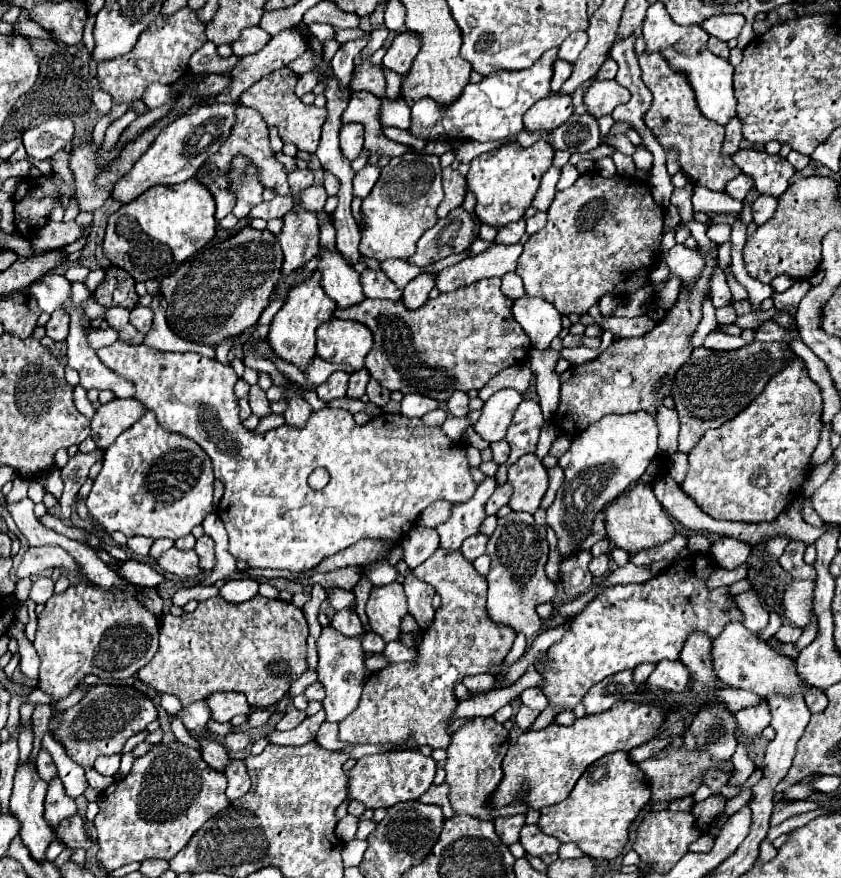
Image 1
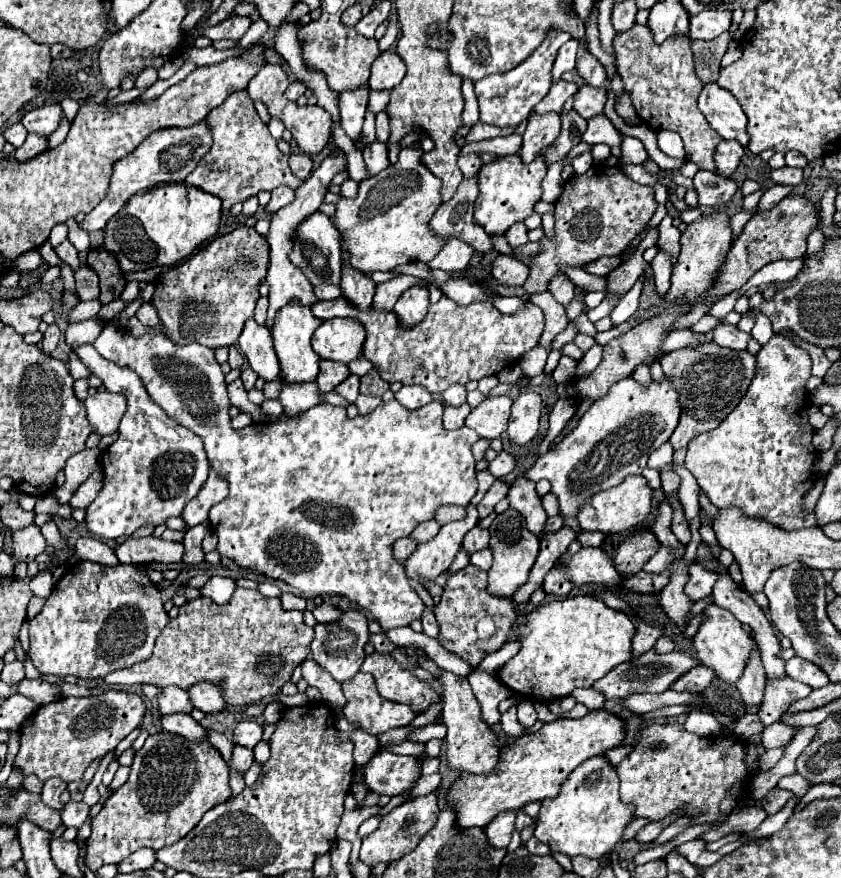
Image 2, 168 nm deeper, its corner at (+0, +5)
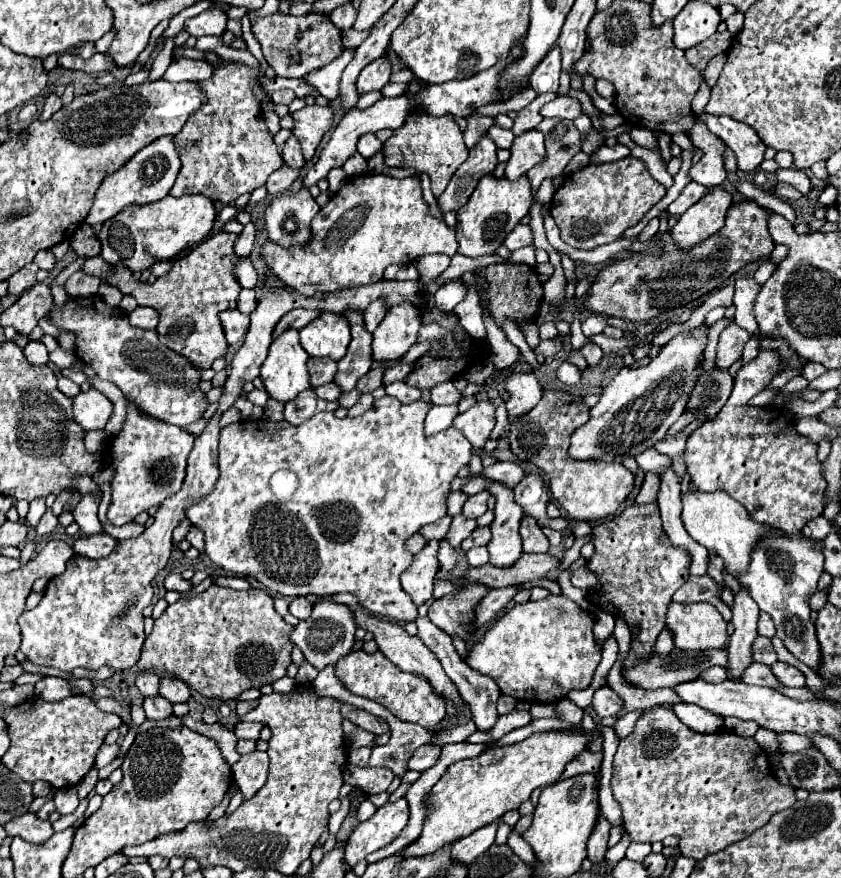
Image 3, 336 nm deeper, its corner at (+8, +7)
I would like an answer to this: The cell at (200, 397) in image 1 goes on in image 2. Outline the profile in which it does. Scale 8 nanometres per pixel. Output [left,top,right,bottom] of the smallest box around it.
[92,325,480,631]

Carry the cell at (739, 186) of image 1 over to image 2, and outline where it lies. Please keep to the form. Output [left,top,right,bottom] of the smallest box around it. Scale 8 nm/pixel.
[694,171,738,207]

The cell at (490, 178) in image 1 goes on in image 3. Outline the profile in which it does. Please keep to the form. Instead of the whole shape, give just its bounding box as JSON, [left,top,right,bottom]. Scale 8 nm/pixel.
[456,175,532,257]

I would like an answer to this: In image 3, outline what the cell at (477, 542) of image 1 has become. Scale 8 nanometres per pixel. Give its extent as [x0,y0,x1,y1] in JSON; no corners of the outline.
[462,527,492,551]

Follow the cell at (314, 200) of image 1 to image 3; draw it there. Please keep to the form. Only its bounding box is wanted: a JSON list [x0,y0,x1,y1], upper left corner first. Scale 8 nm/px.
[170,61,284,205]

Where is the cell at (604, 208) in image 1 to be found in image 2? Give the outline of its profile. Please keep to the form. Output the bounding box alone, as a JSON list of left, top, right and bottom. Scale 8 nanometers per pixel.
[524,165,658,295]

